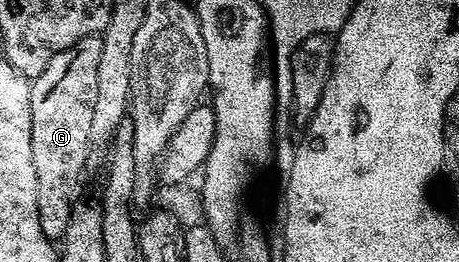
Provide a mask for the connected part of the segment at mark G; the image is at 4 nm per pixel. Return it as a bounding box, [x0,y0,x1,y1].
[31,35,102,242]

